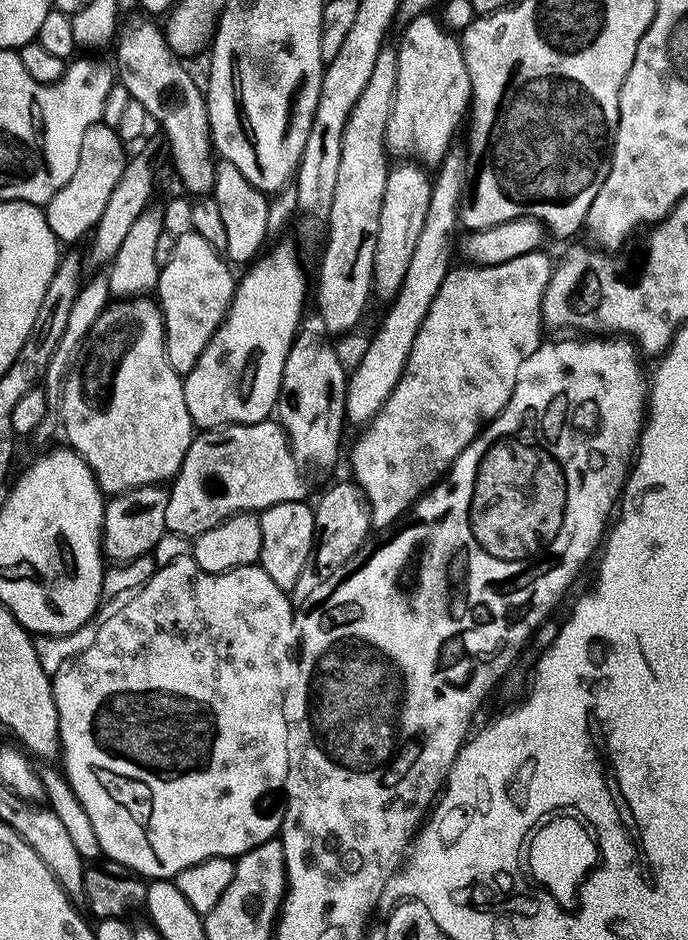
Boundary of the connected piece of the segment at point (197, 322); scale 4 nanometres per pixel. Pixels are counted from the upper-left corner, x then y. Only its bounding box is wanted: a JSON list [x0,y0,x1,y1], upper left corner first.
[154,232,238,374]

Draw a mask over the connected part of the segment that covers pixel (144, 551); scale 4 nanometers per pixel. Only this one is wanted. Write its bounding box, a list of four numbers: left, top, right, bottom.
[102,484,169,562]

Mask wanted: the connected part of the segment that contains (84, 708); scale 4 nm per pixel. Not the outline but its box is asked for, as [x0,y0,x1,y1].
[51,554,298,881]

